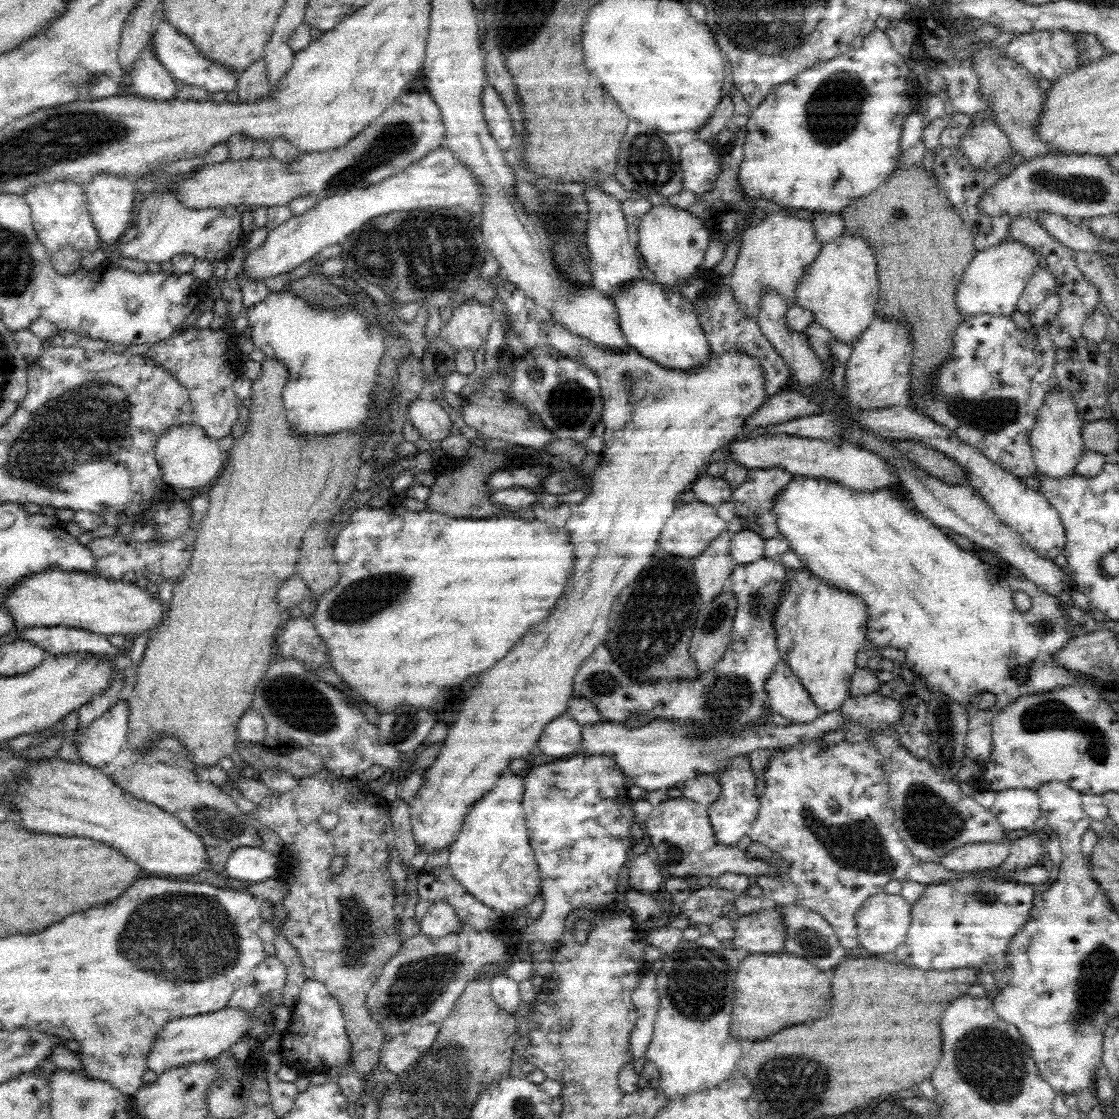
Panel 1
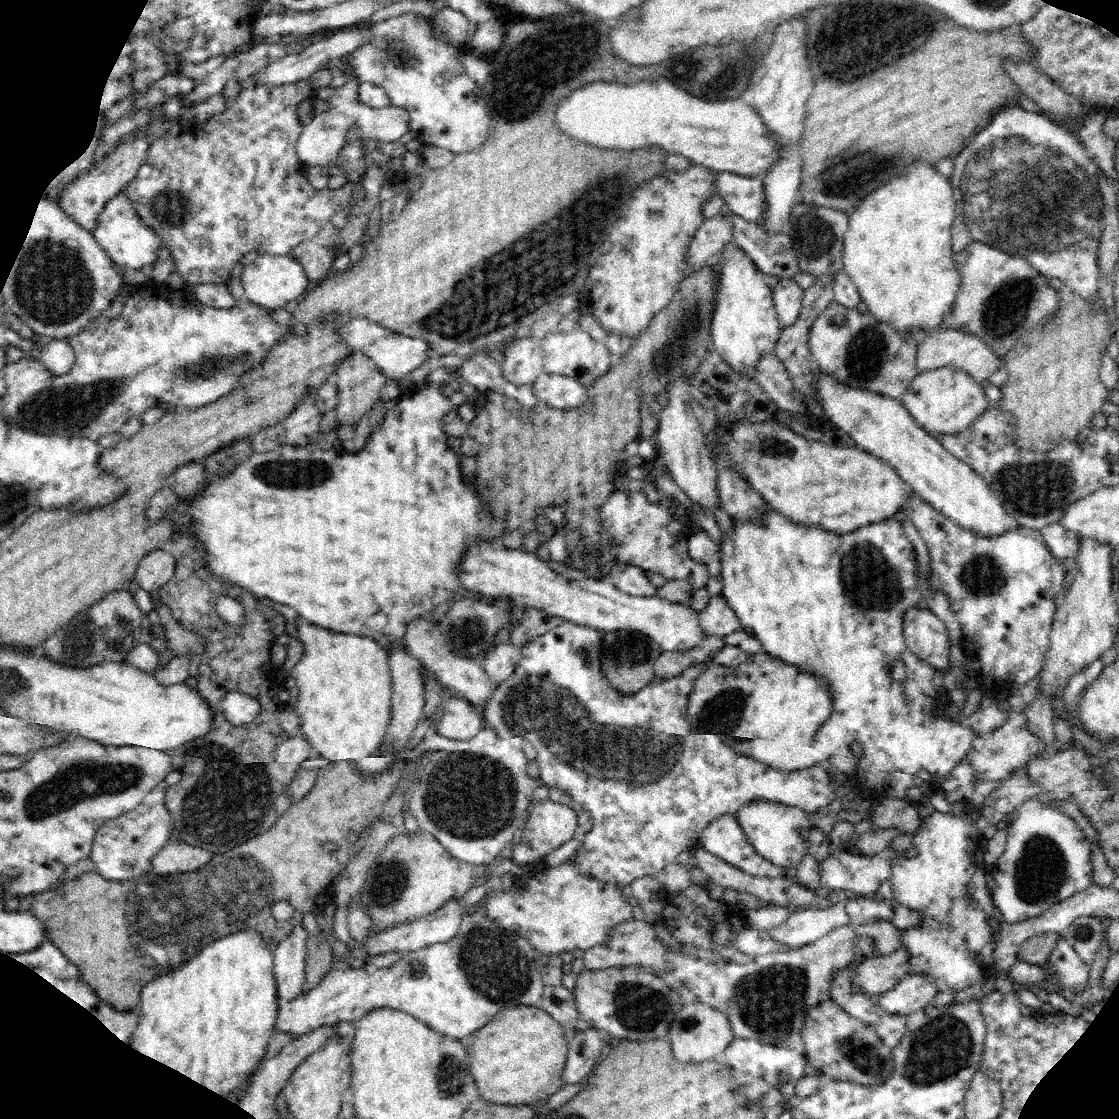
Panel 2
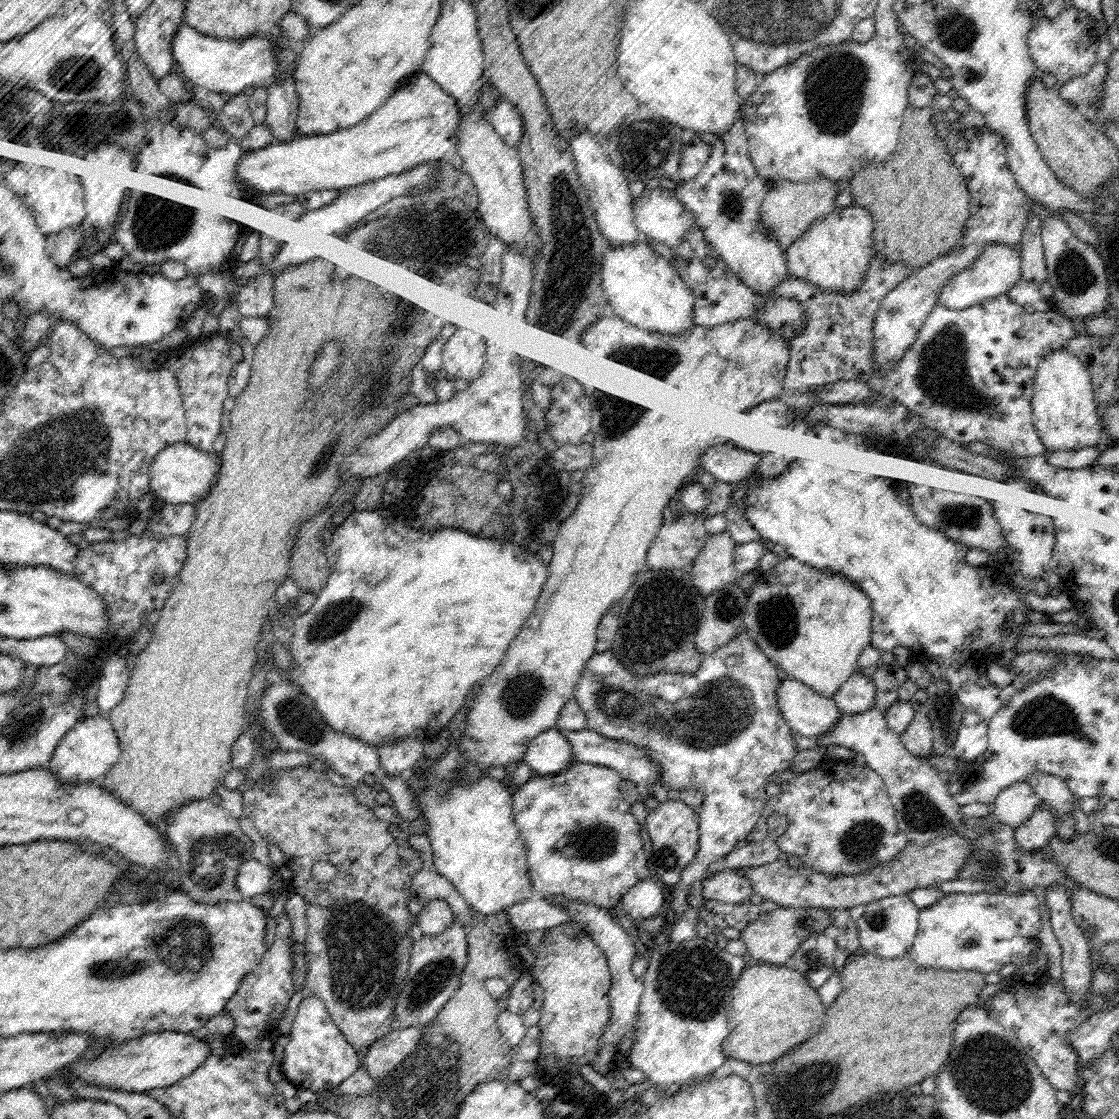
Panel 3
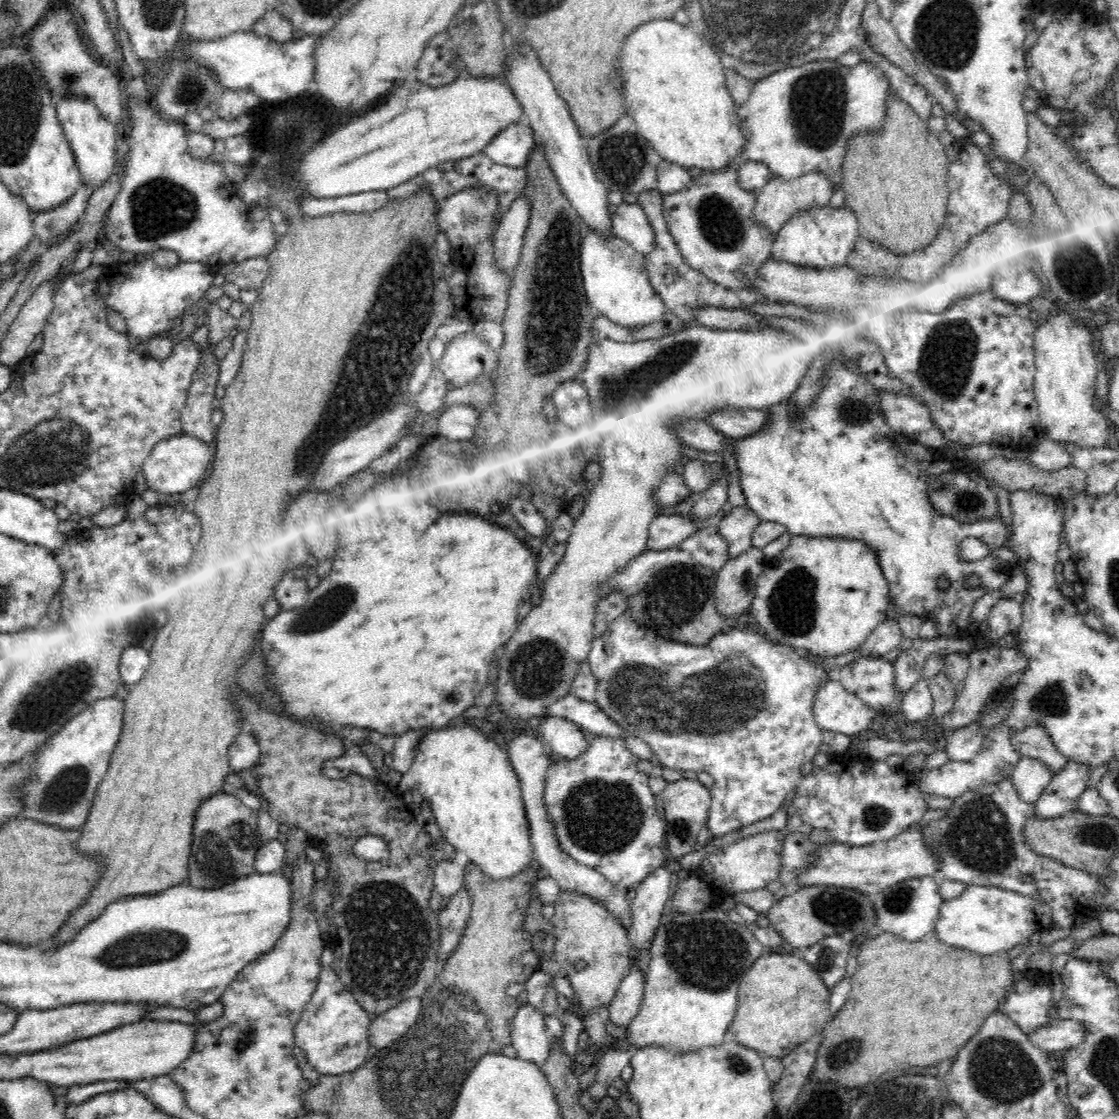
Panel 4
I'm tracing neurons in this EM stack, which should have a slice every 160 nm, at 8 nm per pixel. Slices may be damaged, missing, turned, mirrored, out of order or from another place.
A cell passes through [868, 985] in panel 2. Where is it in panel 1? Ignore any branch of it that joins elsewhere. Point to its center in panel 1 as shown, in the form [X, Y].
[1015, 809]

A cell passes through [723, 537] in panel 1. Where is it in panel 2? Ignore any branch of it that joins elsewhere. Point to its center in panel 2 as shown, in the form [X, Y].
[717, 618]

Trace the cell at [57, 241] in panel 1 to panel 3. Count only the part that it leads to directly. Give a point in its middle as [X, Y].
[55, 193]

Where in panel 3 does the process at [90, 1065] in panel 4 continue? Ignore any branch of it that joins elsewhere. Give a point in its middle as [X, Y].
[159, 1060]

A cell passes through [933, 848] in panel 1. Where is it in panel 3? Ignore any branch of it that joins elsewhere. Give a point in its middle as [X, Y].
[925, 811]

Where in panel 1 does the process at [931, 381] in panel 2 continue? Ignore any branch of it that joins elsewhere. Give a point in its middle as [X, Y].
[842, 289]

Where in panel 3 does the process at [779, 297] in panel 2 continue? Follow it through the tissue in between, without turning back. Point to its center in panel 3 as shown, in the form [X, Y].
[660, 214]

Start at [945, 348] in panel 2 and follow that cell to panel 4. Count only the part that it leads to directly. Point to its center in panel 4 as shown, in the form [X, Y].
[780, 200]

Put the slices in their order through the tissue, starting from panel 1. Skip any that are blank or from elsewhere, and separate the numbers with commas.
1, 3, 4, 2

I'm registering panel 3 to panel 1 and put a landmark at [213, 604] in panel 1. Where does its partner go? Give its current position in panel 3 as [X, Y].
[208, 618]

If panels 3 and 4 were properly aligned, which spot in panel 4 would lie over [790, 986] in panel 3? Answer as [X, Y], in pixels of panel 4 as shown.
[802, 972]

